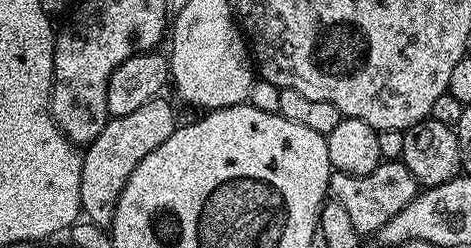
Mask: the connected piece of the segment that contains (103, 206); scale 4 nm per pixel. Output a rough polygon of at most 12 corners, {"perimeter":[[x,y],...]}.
{"perimeter":[[165,97],[84,148],[84,218],[108,228],[135,165],[179,126]]}

